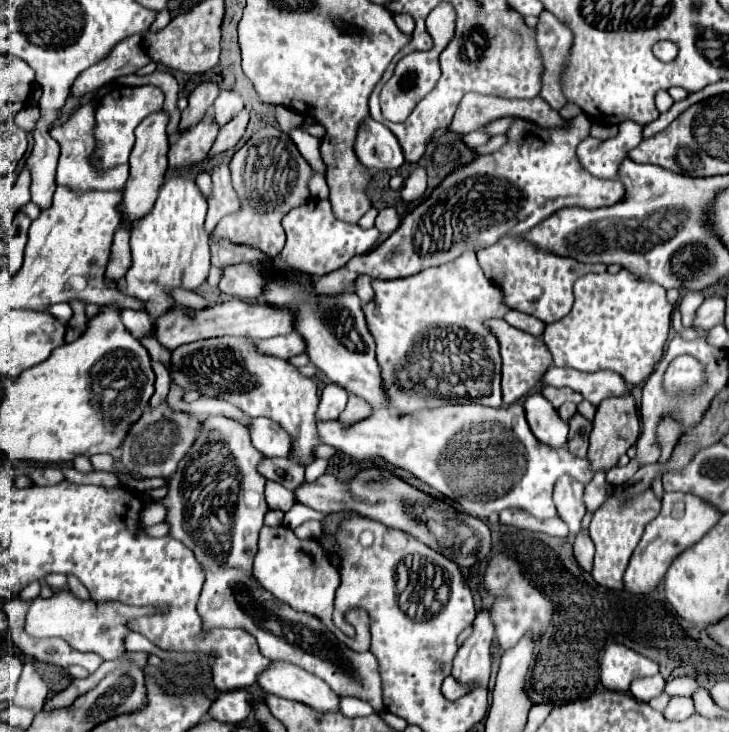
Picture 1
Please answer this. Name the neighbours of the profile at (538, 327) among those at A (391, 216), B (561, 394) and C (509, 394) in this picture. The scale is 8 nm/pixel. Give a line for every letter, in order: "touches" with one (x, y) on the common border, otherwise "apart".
A: apart
B: apart
C: touches (520, 329)

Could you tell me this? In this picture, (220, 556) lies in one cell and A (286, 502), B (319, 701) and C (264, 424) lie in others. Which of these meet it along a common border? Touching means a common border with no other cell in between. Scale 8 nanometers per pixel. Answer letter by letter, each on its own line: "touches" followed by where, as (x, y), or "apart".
A: touches (265, 496)
B: touches (309, 673)
C: touches (253, 444)

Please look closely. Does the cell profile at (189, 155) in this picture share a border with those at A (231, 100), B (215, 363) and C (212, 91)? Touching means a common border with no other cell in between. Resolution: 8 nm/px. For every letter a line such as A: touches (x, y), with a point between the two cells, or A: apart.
A: touches (212, 120)
B: apart
C: touches (195, 124)

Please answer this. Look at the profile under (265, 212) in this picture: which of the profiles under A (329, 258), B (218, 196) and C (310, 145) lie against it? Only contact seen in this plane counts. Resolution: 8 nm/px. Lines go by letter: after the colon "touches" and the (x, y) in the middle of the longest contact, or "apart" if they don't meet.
A: touches (283, 226)
B: touches (235, 193)
C: touches (300, 153)

